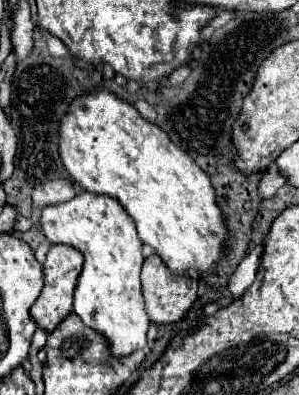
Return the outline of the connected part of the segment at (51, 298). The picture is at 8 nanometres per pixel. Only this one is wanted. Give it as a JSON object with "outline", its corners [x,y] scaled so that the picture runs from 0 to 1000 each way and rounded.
{"outline":[[[171,620],[164,641],[157,641],[157,661],[144,666],[151,727],[104,777],[104,803],[157,843],[191,833],[191,823],[217,808],[217,797],[231,787],[244,787],[244,737],[251,737],[251,716],[258,716],[271,681],[278,681],[278,651],[258,630],[224,625],[224,620]]]}

